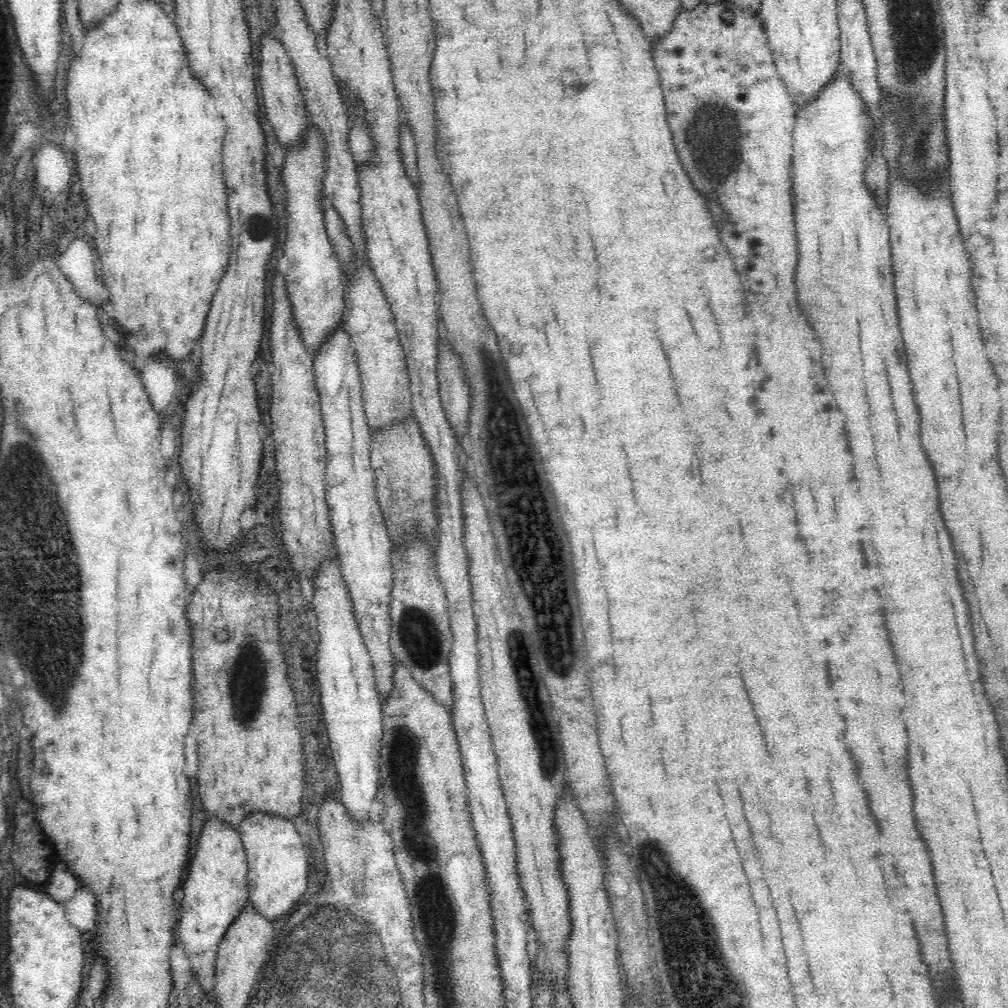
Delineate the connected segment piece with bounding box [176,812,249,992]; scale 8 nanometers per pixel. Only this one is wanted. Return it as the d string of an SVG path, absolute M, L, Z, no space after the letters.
M208 812L203 821L197 851L189 860L188 878L182 882L184 896L179 903L176 931L197 980L206 992L210 992L215 986L218 941L249 898L248 863L246 849L236 827Z

